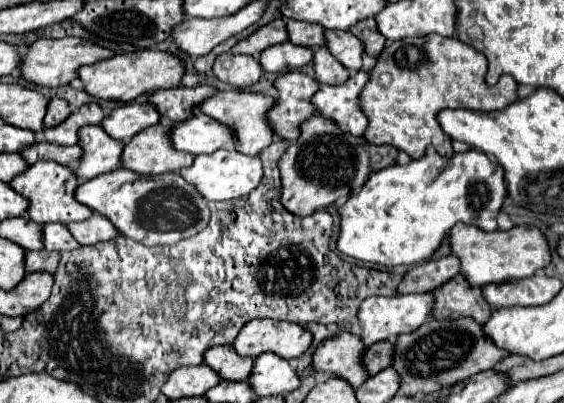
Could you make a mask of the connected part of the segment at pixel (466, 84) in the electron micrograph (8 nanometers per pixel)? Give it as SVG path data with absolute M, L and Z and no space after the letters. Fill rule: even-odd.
M430 35L430 37L408 37L400 41L390 41L384 51L378 55L378 63L370 73L370 81L360 93L360 105L364 113L368 115L370 123L364 133L364 137L374 143L374 145L394 145L402 151L406 151L412 159L420 159L426 153L428 145L434 145L436 151L442 157L452 157L452 139L442 133L442 127L438 125L438 113L442 109L452 109L452 107L466 107L466 109L478 109L478 111L500 111L508 107L510 103L516 103L518 97L518 83L514 77L502 75L500 81L494 87L488 87L484 77L486 77L486 57L476 51L470 45L462 45L456 37L442 37L442 35ZM378 75L390 75L392 81L390 85L380 85Z

